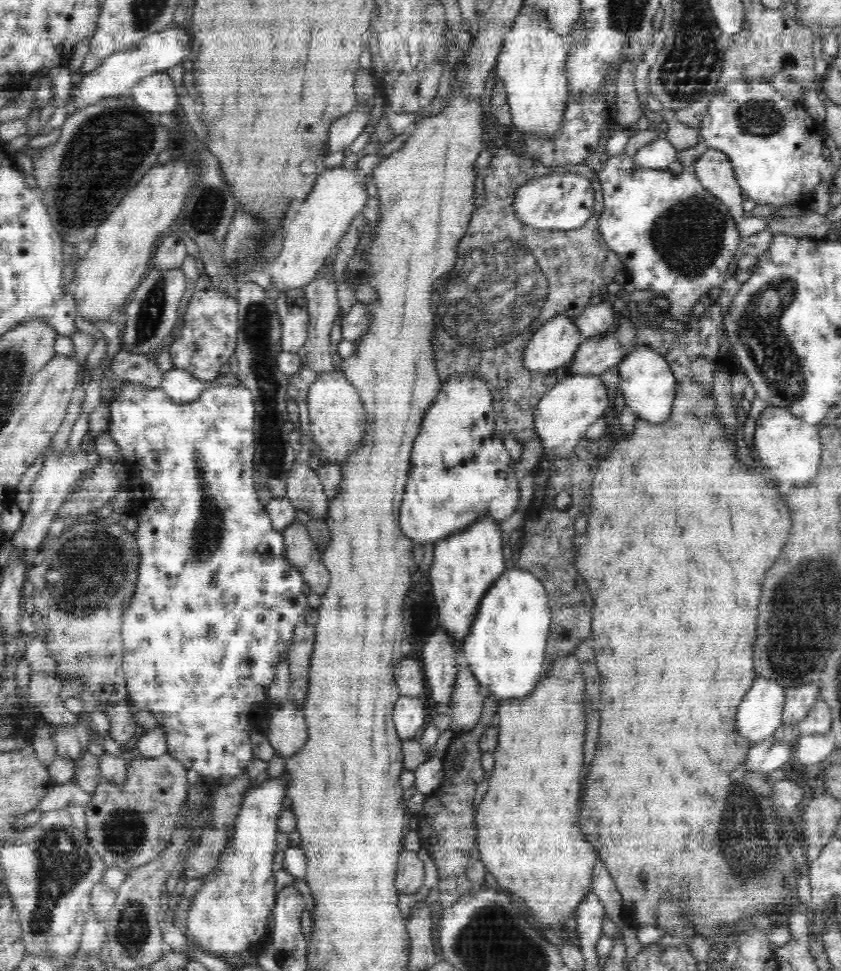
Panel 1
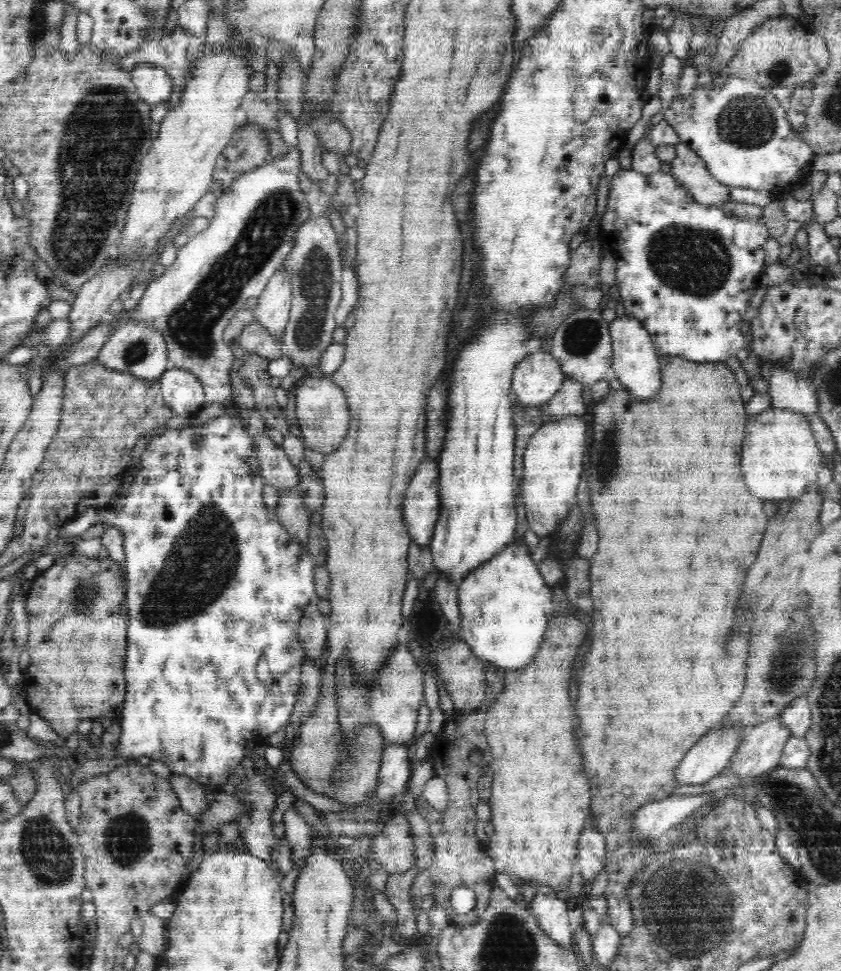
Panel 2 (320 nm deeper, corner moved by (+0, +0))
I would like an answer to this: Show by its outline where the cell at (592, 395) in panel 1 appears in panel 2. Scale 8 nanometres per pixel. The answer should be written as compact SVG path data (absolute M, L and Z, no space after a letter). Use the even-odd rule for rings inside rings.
M566 418L560 422L548 422L537 428L529 439L524 451L523 480L520 482L522 499L525 504L526 518L530 530L533 530L540 538L552 534L553 528L558 526L568 516L568 512L576 503L580 474L582 474L582 454L584 454L584 442L586 442L588 430L584 426L582 418Z

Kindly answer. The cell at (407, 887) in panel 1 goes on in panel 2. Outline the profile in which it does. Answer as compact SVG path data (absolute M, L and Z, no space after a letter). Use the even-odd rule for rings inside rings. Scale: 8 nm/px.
M394 816L373 842L373 857L388 875L406 873L416 865L411 826L405 816Z

